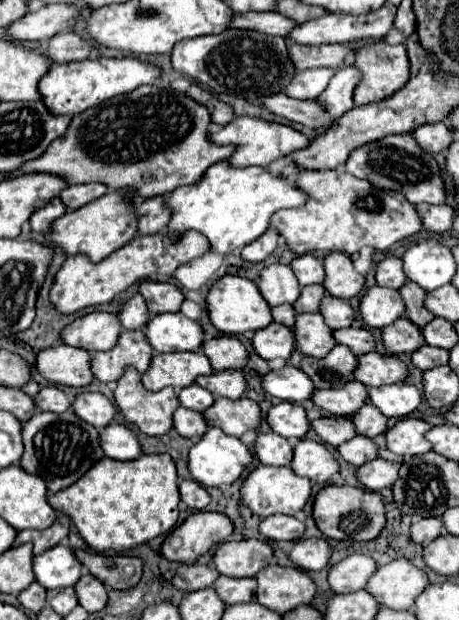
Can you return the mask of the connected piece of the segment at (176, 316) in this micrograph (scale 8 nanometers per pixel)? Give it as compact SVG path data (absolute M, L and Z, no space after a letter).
M163 313L155 315L149 319L145 327L145 337L151 343L151 347L159 353L169 353L169 351L197 351L203 343L203 329L197 321L187 319L183 313Z

